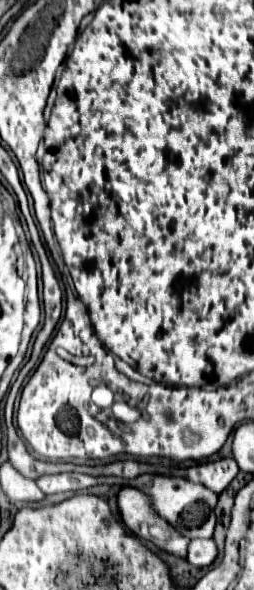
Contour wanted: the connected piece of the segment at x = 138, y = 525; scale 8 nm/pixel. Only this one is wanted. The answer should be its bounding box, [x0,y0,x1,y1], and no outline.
[117,486,187,558]

